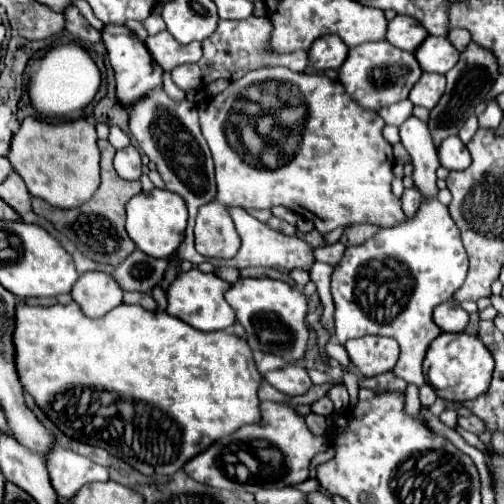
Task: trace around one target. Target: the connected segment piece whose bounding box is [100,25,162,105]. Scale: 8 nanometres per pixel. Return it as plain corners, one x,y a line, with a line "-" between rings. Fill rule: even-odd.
104,25
100,33
108,49
110,65
116,73
116,95
122,101
122,105
132,103
136,97
146,95
150,89
162,83
162,69
152,61
152,55
148,53
146,45
126,25

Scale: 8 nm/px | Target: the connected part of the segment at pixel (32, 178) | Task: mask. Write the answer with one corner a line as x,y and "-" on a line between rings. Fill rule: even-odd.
38,117
22,121
8,153
12,167
24,179
30,195
60,209
74,209
86,203
100,185
100,149
96,127
80,117
76,121
48,123

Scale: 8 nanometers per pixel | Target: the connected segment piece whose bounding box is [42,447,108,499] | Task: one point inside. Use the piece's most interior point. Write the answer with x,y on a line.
69,471

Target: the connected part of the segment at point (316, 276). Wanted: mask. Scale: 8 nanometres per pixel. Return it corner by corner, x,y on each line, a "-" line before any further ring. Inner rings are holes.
316,261
316,265
310,271
310,279
316,283
320,301
324,305
322,323
328,331
332,331
332,325
334,325
334,319
332,319
334,317
334,301
332,301
332,295
330,295
330,275
332,275
332,267
326,265
326,263
320,263
320,261

